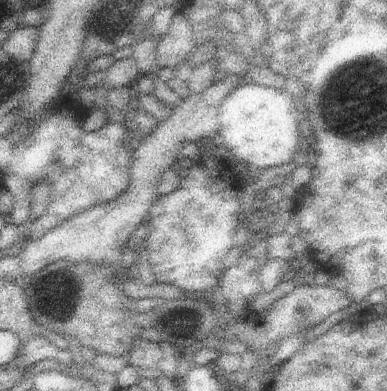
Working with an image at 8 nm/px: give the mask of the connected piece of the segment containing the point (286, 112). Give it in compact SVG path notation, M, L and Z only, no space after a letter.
M242 84L220 105L218 120L218 132L232 154L260 170L293 163L302 146L298 138L298 112L286 90Z

